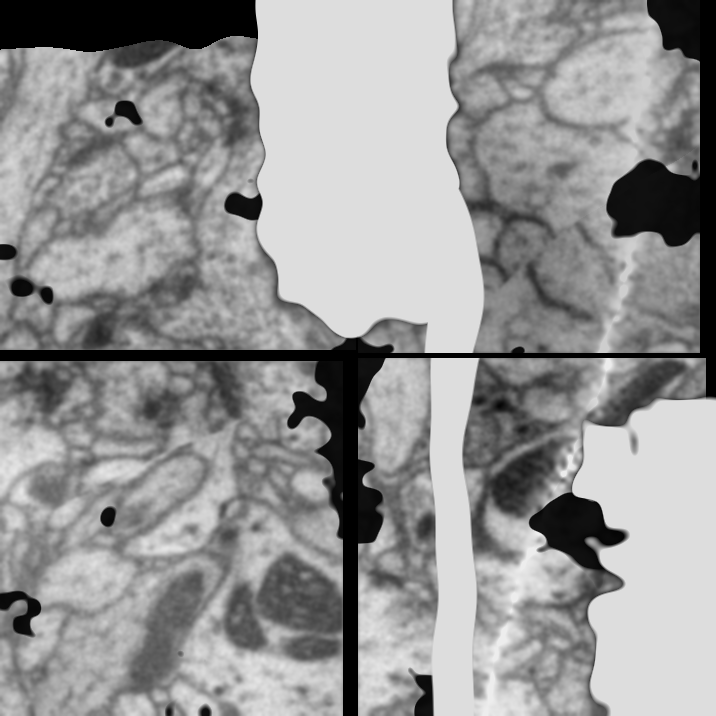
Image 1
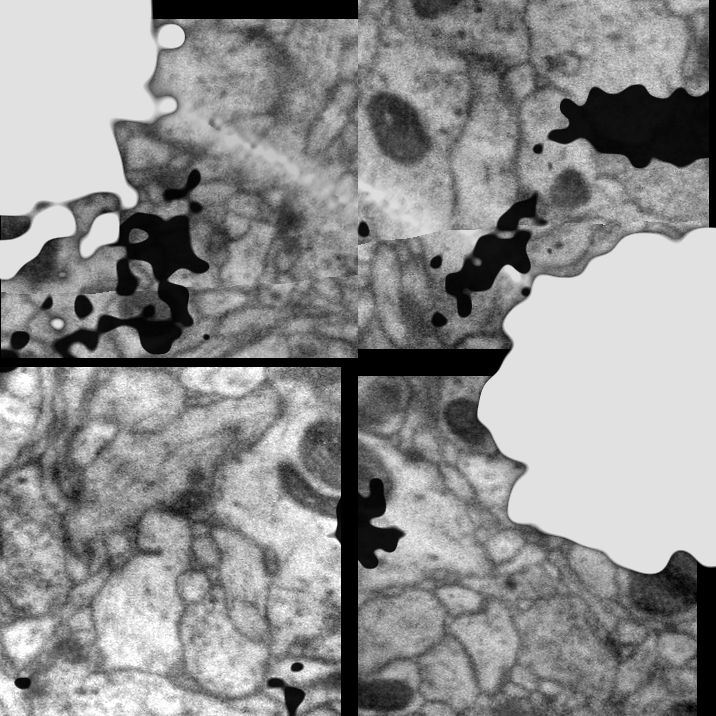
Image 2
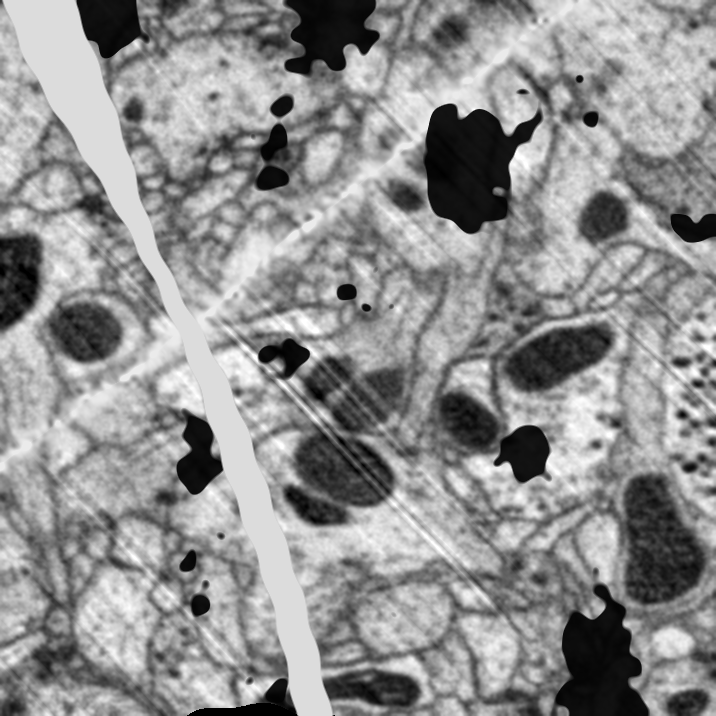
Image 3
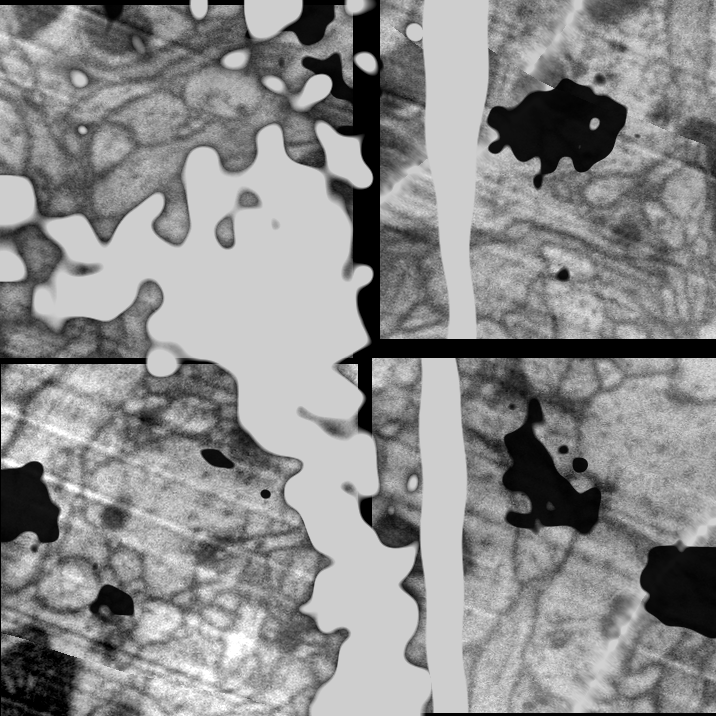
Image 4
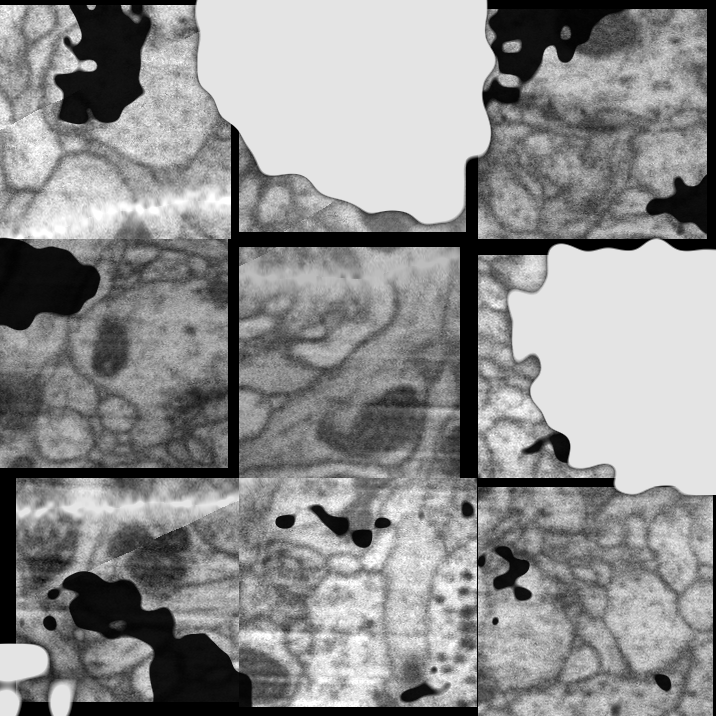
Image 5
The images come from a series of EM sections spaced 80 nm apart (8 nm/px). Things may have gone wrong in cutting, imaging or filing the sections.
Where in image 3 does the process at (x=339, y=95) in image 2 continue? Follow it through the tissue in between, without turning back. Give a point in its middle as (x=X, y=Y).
(x=320, y=153)

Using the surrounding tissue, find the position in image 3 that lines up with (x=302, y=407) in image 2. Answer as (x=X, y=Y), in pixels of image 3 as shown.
(x=296, y=415)

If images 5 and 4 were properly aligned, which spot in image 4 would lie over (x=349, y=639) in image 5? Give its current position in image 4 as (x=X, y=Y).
(x=629, y=40)

